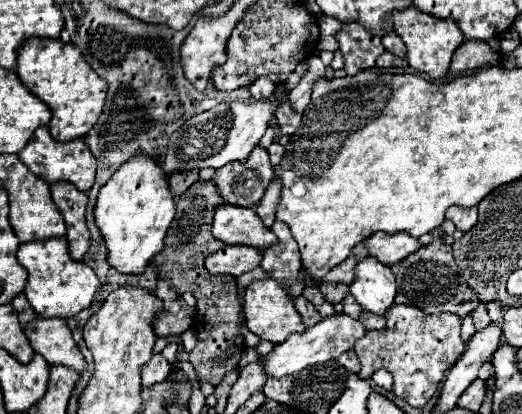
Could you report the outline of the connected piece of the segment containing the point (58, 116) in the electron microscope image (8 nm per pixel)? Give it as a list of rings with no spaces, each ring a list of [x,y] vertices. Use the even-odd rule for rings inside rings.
[[[28,38],[18,52],[16,74],[22,84],[44,100],[52,112],[48,130],[58,142],[82,138],[100,118],[108,84],[82,60],[82,54],[72,44],[62,44],[52,38]]]

